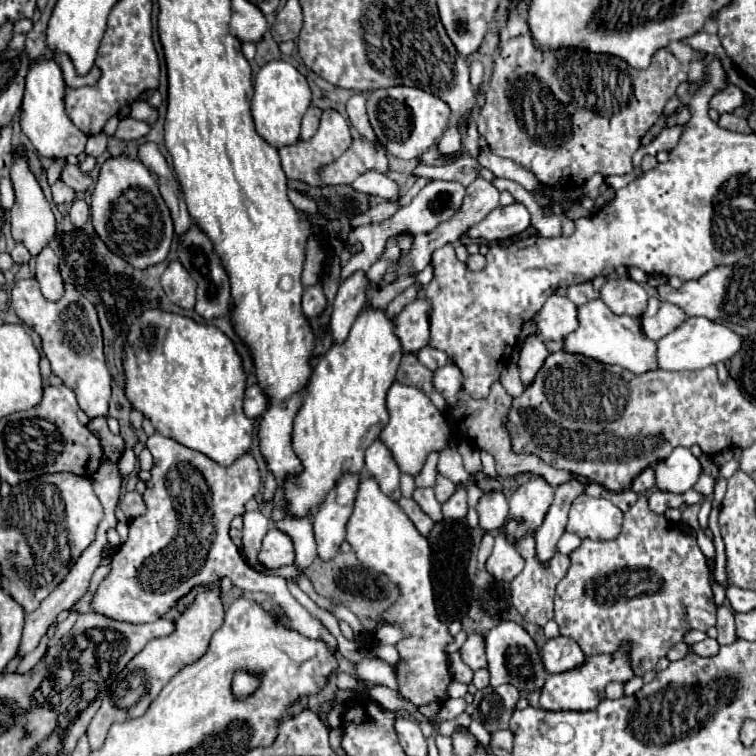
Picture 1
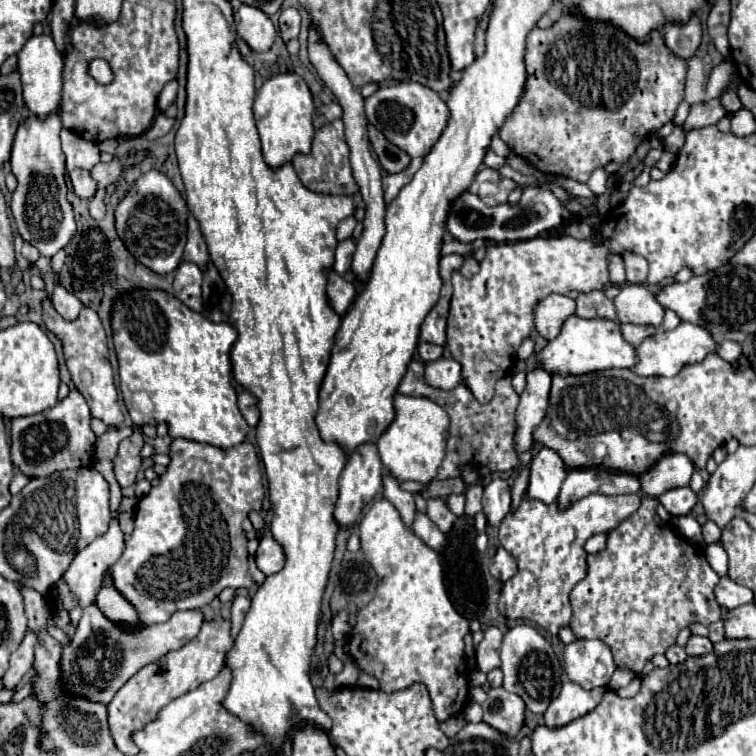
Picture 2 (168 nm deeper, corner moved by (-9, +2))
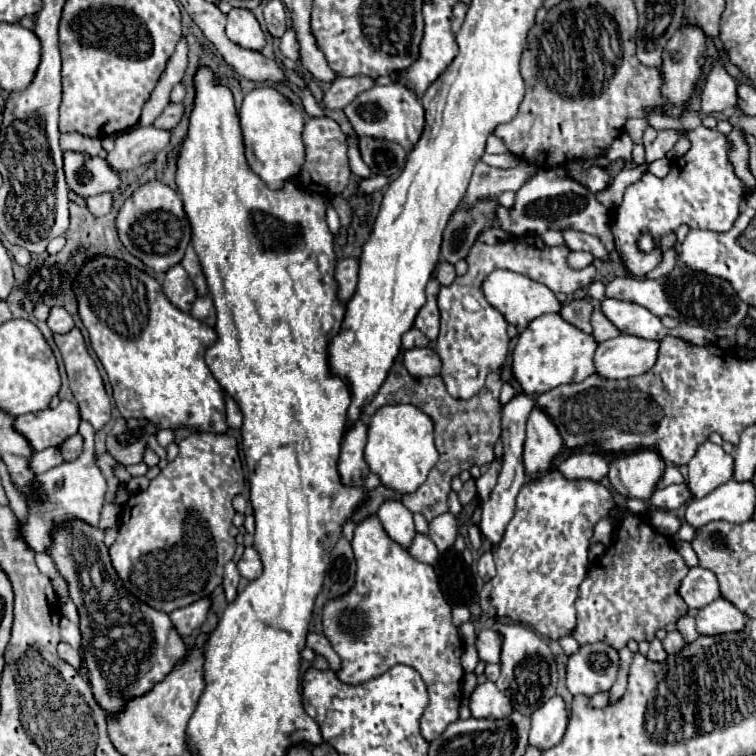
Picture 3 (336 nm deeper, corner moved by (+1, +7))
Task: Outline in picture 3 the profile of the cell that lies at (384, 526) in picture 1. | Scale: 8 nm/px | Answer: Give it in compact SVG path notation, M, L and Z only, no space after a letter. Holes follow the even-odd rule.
M371 516L363 520L355 528L353 536L353 552L357 562L355 572L355 584L353 588L343 594L341 598L333 598L323 608L323 634L331 642L333 650L341 658L341 668L335 672L337 678L345 684L363 684L371 678L381 676L385 670L393 668L395 664L405 664L415 668L423 682L427 684L429 692L429 722L421 722L421 736L431 742L437 736L445 732L445 728L459 720L459 706L461 706L461 678L463 678L463 666L461 666L461 652L463 642L459 638L457 628L451 622L451 606L447 604L437 574L431 566L421 564L409 556L405 548L401 548L397 542L393 542L387 532L383 530L381 522Z

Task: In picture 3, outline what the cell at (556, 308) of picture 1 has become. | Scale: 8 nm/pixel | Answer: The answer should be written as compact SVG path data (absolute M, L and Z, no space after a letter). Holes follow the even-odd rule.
M495 270L493 274L487 276L487 280L483 282L483 294L487 298L487 302L499 310L503 314L503 318L517 326L517 328L525 328L531 320L543 316L543 314L549 314L549 312L559 312L561 310L561 304L557 302L555 294L545 286L545 284L539 284L523 274L515 274L515 272L509 272L509 270Z

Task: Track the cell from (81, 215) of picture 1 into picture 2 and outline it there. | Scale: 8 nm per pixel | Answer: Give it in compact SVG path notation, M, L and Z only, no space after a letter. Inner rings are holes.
M101 189L101 191L95 193L95 197L93 197L91 203L89 203L89 215L91 215L93 219L103 219L103 217L105 217L105 203L103 203L103 197L105 197L105 191Z

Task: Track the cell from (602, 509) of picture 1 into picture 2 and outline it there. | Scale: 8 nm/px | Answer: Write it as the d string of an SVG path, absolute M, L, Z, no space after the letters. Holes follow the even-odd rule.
M587 495L567 511L559 511L557 505L543 505L539 501L523 499L521 505L511 511L501 527L501 545L515 555L519 561L519 571L511 577L501 591L499 611L511 619L527 617L529 621L543 627L547 633L557 635L561 625L571 619L569 591L585 577L585 541L597 533L609 533L621 521L625 521L641 505L639 495Z

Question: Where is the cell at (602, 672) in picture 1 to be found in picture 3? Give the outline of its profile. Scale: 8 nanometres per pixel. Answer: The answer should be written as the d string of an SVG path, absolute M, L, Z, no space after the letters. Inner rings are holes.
M553 696L537 712L533 712L529 744L535 746L537 750L545 752L561 742L565 728L567 728L565 702L561 696Z

